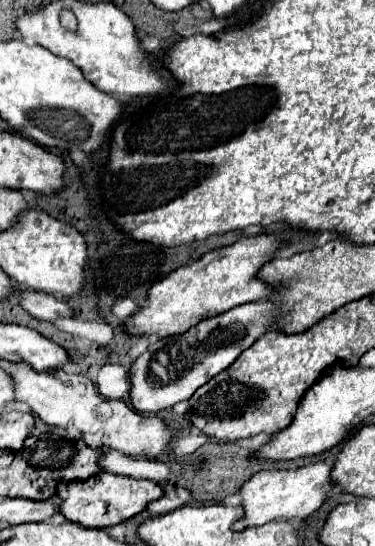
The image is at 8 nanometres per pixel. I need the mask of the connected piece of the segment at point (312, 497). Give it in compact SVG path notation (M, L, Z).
M314 462L296 470L262 470L254 474L242 488L242 506L246 510L246 516L240 524L234 528L246 528L246 526L262 526L270 520L294 520L294 518L308 518L314 510L318 510L324 502L330 490L336 488L334 480L330 478L332 464L328 462Z

